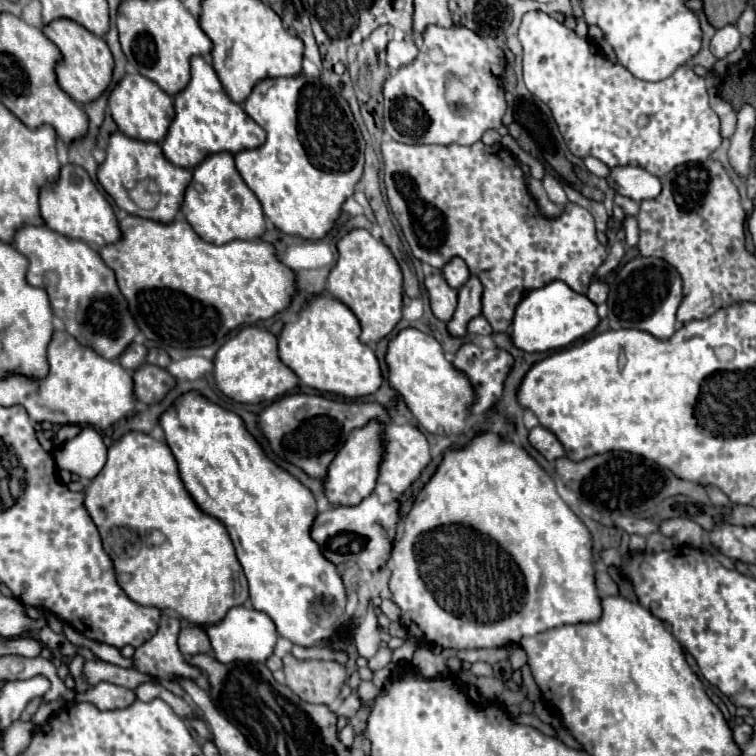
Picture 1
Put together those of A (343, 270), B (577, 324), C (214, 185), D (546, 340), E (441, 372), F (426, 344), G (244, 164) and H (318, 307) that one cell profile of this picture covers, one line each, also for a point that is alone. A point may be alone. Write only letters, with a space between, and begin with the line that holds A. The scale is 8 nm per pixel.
A
B D
C
E F
G
H

